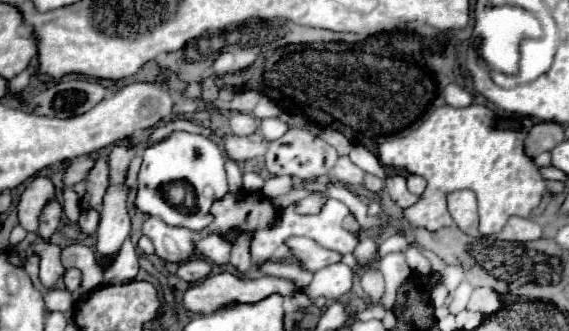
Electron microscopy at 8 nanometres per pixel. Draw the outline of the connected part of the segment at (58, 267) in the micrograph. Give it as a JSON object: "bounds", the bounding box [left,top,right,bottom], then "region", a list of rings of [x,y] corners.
{"bounds":[31,241,65,289],"region":[[[35,241],[31,245],[33,253],[41,255],[41,283],[45,285],[45,289],[53,289],[57,285],[57,281],[65,275],[65,267],[61,265],[61,249],[53,243],[45,243],[45,241]]]}

